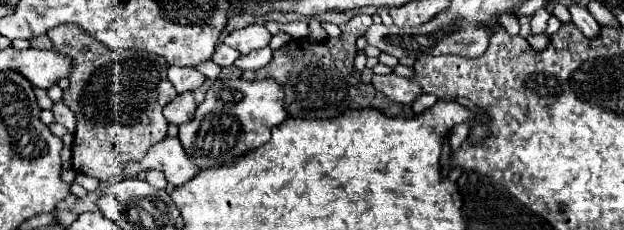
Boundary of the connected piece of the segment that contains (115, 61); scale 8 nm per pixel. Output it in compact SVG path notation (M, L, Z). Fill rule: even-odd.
M72 23L50 29L48 37L54 49L74 61L70 87L62 97L62 103L76 115L72 169L96 179L114 177L122 171L124 161L142 159L154 143L166 137L168 121L162 109L178 95L166 77L168 63L154 53L108 49Z

